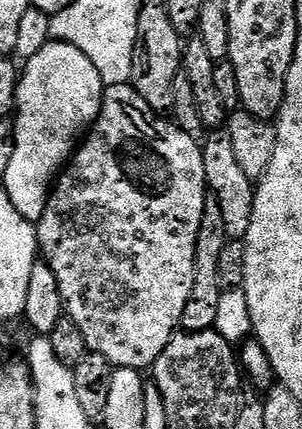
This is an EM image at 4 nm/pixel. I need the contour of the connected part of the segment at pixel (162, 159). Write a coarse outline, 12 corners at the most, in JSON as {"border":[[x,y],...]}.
{"border":[[108,86],[36,222],[90,353],[148,370],[191,295],[198,138]]}

